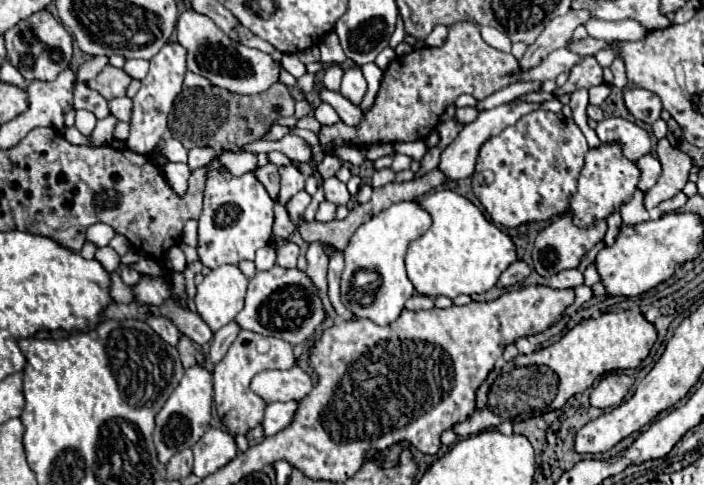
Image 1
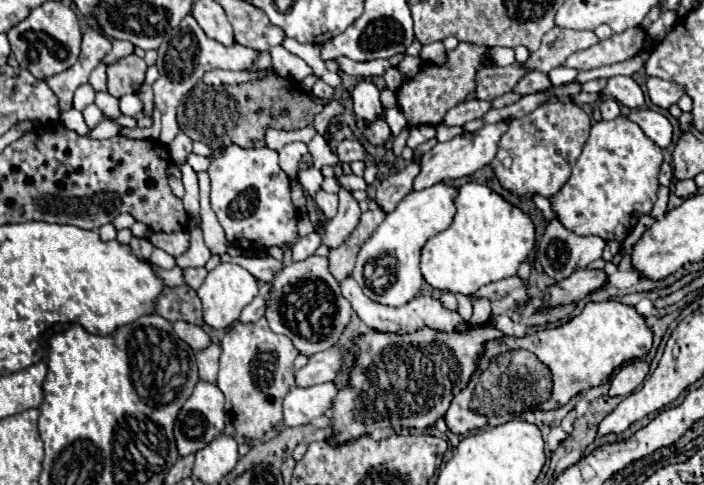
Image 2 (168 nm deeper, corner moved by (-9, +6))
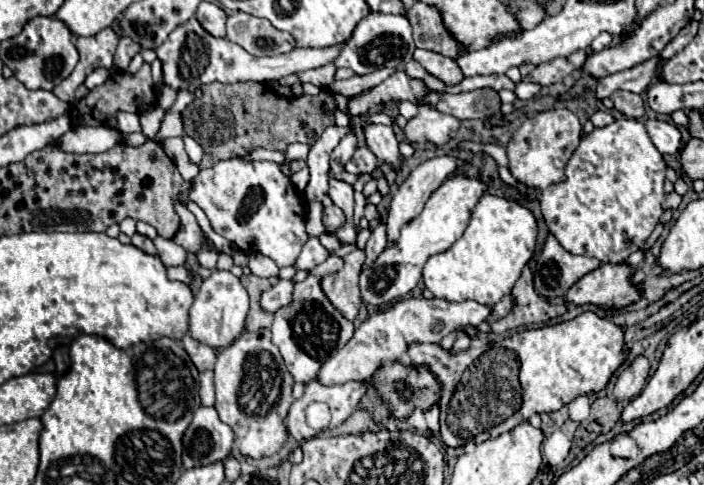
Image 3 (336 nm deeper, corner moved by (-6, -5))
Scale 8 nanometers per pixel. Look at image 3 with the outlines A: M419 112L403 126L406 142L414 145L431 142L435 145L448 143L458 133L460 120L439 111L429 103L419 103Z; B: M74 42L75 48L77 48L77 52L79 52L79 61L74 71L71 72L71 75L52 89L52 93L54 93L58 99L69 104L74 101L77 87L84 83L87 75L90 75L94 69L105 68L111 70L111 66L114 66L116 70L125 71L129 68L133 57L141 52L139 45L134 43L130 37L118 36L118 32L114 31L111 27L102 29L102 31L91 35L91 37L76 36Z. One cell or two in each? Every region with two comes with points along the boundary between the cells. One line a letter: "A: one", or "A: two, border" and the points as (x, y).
A: one
B: two, border (120, 36), (113, 53), (114, 65)

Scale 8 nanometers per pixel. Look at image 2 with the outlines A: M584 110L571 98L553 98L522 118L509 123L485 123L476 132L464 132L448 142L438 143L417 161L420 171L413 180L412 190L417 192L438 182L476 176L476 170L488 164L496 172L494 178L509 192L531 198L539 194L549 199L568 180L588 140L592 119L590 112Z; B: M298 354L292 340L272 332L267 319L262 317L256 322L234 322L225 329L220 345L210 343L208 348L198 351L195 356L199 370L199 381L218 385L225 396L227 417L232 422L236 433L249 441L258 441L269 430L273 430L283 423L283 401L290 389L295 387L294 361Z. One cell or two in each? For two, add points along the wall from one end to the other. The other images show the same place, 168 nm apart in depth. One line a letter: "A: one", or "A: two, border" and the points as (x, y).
A: two, border (509, 123), (497, 143), (497, 149), (491, 166)
B: two, border (219, 345), (220, 354), (216, 382)

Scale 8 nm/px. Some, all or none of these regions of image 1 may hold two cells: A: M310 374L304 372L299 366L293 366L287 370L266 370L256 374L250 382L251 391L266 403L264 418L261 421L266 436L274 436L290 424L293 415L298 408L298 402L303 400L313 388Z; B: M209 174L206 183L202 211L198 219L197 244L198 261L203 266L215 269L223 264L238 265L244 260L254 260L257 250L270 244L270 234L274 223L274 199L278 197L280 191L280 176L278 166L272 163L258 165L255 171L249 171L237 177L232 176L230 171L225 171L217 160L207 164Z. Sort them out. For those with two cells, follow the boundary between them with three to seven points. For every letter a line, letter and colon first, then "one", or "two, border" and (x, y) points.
A: two, border (297, 403), (294, 400), (289, 400), (273, 401), (266, 404)
B: two, border (254, 171), (253, 174), (256, 179), (273, 199)

